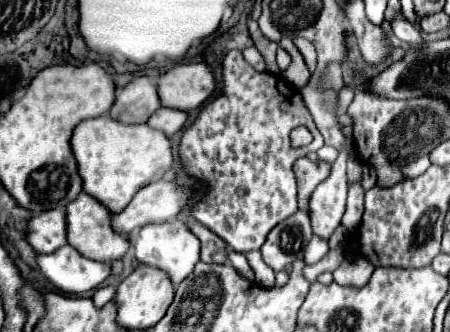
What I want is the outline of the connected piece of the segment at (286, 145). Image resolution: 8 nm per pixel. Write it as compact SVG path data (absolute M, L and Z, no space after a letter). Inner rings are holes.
M230 50L224 58L220 94L202 108L180 142L180 156L188 172L208 184L202 198L196 200L192 216L214 230L232 250L258 250L276 224L296 214L292 164L322 146L324 138L302 94L282 76L254 70L240 50ZM296 126L310 128L314 140L308 146L294 148L290 144L290 132Z

